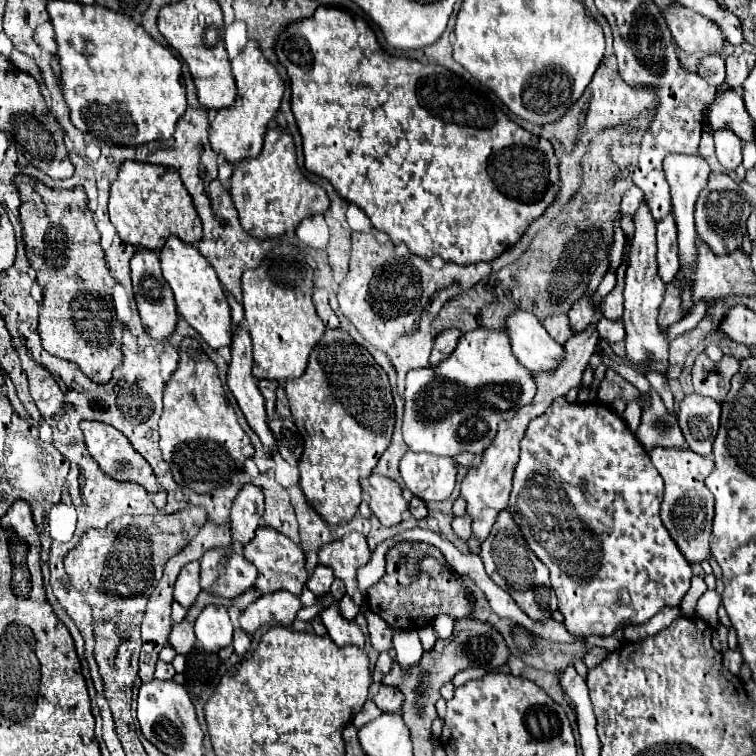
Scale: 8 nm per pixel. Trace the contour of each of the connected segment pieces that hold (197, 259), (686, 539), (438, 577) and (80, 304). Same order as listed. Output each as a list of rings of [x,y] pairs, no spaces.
[[[170,236],[160,250],[160,262],[166,282],[170,284],[176,300],[178,314],[204,338],[204,342],[212,348],[230,346],[232,342],[232,316],[230,304],[226,300],[226,292],[222,282],[218,280],[212,264],[198,252],[196,246],[182,242],[178,236]]]
[[[654,448],[650,452],[650,460],[658,470],[658,474],[664,478],[664,500],[660,506],[660,518],[668,528],[672,540],[678,544],[680,552],[686,556],[690,564],[710,560],[712,552],[708,540],[712,532],[714,498],[712,492],[706,488],[704,478],[712,472],[714,460],[678,448]]]
[[[398,542],[386,554],[384,578],[366,592],[368,608],[392,630],[418,630],[438,614],[466,618],[474,608],[474,596],[464,586],[462,576],[452,574],[442,552],[424,542]]]
[[[18,176],[16,188],[22,200],[20,222],[24,232],[26,256],[30,260],[30,266],[36,270],[38,284],[44,288],[44,300],[40,306],[42,346],[52,356],[74,362],[92,382],[108,382],[114,372],[114,364],[110,364],[108,360],[116,360],[114,354],[120,354],[124,326],[116,318],[116,310],[112,302],[114,278],[108,272],[104,250],[100,246],[100,232],[96,228],[92,212],[88,210],[86,192],[82,188],[50,190],[42,182],[28,176]]]

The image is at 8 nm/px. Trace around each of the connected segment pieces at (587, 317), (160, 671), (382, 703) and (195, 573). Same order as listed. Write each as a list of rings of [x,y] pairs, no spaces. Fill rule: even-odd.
[[[586,298],[578,300],[578,304],[574,304],[572,310],[568,312],[568,320],[570,320],[572,332],[574,334],[582,332],[590,324],[592,316],[594,316],[594,306],[590,304],[590,300],[586,300]]]
[[[158,660],[158,664],[156,664],[156,678],[158,678],[158,680],[172,680],[174,674],[176,674],[176,672],[174,672],[172,664]]]
[[[380,686],[378,694],[374,696],[374,702],[382,712],[398,712],[404,702],[404,694],[392,686]]]
[[[194,560],[182,568],[174,586],[174,598],[184,608],[190,608],[196,602],[200,590],[200,562]]]

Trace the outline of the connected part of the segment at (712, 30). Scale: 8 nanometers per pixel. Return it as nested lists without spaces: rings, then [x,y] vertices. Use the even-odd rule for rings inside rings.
[[[676,2],[666,8],[666,24],[674,36],[674,42],[686,54],[694,52],[722,52],[726,36],[720,26]]]

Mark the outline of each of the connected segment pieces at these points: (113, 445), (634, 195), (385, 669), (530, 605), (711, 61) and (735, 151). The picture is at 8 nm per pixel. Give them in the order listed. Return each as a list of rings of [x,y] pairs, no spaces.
[[[80,422],[80,428],[84,432],[92,458],[100,464],[100,468],[110,478],[120,480],[120,482],[136,482],[136,484],[144,486],[148,492],[158,492],[158,482],[156,482],[156,476],[154,476],[150,464],[142,456],[138,456],[138,452],[134,452],[132,444],[126,440],[126,436],[122,436],[122,432],[118,432],[116,428],[110,428],[108,424],[102,424],[102,422]]]
[[[632,186],[622,198],[622,214],[630,214],[632,216],[634,210],[638,210],[638,204],[642,202],[642,198],[644,198],[644,192],[638,190],[638,186]]]
[[[382,652],[382,654],[380,654],[380,658],[378,658],[378,662],[376,662],[374,674],[372,674],[374,682],[380,682],[380,680],[390,672],[390,668],[392,668],[392,658],[390,658],[386,652]]]
[[[506,510],[498,514],[498,520],[492,526],[490,536],[482,542],[480,558],[486,566],[486,574],[514,598],[514,602],[520,606],[520,610],[524,610],[528,618],[538,622],[552,618],[550,612],[556,610],[556,596],[550,588],[548,568],[534,556],[534,552],[530,552],[530,548],[526,548],[520,528],[514,524],[512,516]]]
[[[706,56],[700,60],[698,64],[698,74],[708,82],[708,84],[714,84],[714,86],[720,86],[724,82],[724,58],[720,56]]]
[[[716,130],[714,134],[714,142],[716,142],[716,156],[720,160],[720,164],[726,170],[736,170],[742,162],[742,140],[738,140],[738,136],[730,130]]]

